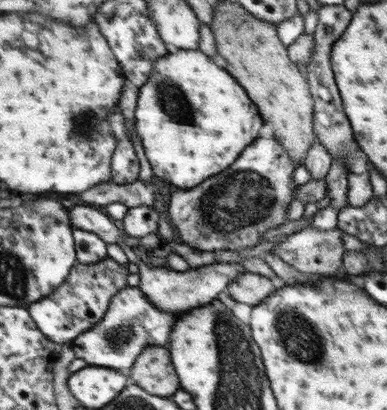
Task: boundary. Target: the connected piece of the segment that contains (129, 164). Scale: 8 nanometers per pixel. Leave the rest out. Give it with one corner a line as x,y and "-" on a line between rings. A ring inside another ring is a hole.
118,107
112,111
112,121
114,129
119,139
119,148
113,157
113,179
112,182
118,185
129,184
138,180
140,177
140,161
134,151
134,145
128,140
124,117

